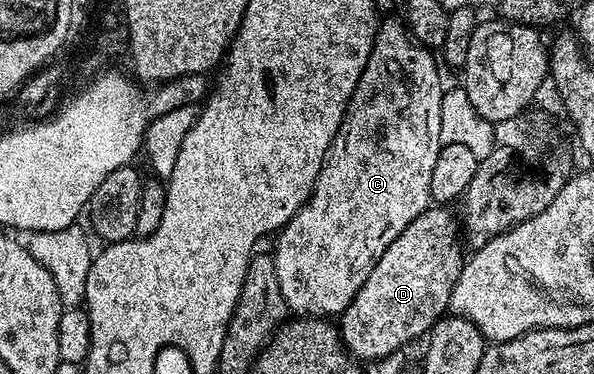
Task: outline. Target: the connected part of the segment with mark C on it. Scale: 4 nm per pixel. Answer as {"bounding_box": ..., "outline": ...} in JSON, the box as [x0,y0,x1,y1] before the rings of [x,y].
{"bounding_box":[272,17,445,316],"outline":[[[399,17],[388,18],[379,23],[374,48],[368,57],[366,68],[354,88],[354,96],[348,101],[348,107],[344,113],[342,124],[334,136],[334,140],[328,149],[328,156],[322,164],[322,172],[316,181],[314,192],[308,198],[308,203],[296,213],[283,230],[275,235],[276,250],[272,254],[274,268],[278,272],[278,288],[282,288],[285,307],[296,316],[339,316],[344,313],[344,309],[354,300],[358,288],[366,284],[366,276],[370,276],[370,268],[378,264],[378,258],[398,236],[402,236],[402,228],[410,224],[423,210],[429,209],[432,197],[430,196],[430,172],[434,172],[434,163],[438,160],[438,152],[442,145],[440,141],[440,129],[442,128],[442,100],[444,99],[445,87],[440,86],[440,70],[436,67],[438,58],[427,46],[421,46],[412,37],[407,25]]]}

